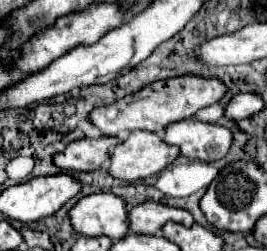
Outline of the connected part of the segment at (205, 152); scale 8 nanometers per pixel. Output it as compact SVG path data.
M195 118L173 122L167 126L163 140L181 148L181 154L191 160L213 162L221 160L231 148L231 130L219 124L207 124Z

